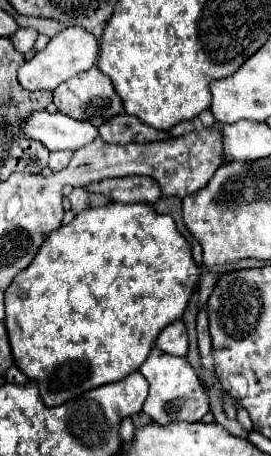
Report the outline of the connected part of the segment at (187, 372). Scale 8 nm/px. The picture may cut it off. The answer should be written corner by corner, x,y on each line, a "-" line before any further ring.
152,348
150,356
142,362
140,372
150,382
150,394
148,394
142,410
154,422
158,422
158,424
168,424
168,422
174,422
174,420
200,422
202,416
210,410
208,394
204,392
196,370
188,364
186,358
166,354
160,348

